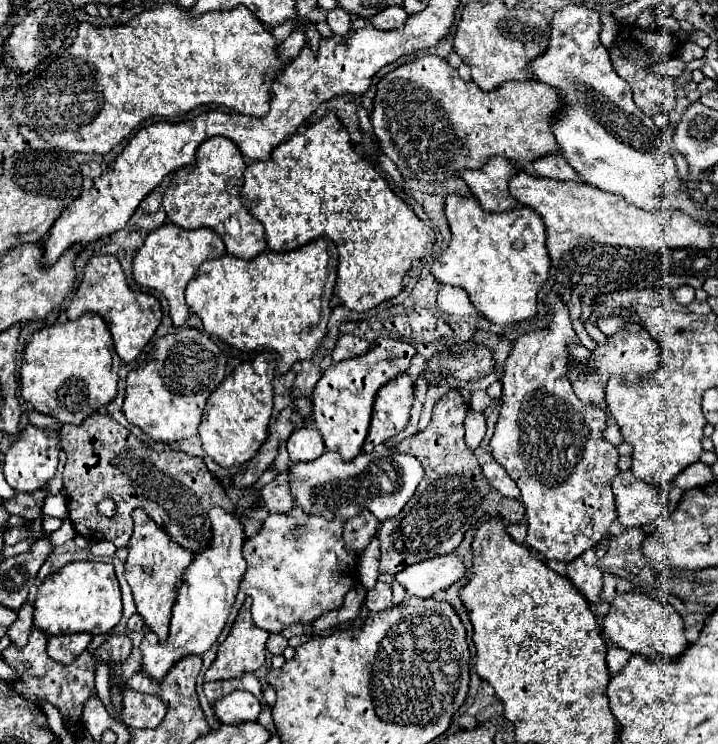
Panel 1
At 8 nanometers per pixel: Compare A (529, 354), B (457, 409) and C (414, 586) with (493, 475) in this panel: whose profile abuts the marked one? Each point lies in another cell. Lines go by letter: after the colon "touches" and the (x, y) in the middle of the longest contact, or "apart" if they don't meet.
A: touches (509, 476)
B: touches (495, 488)
C: apart

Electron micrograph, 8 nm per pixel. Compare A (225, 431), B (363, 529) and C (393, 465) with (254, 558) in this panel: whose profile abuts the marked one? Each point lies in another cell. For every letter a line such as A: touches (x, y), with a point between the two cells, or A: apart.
A: apart
B: touches (345, 544)
C: touches (318, 514)

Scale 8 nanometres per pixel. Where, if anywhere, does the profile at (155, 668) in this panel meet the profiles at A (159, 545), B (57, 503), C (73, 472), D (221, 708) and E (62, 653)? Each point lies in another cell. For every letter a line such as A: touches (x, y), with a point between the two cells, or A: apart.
A: touches (173, 605)
B: apart
C: touches (210, 525)
D: apart
E: apart

